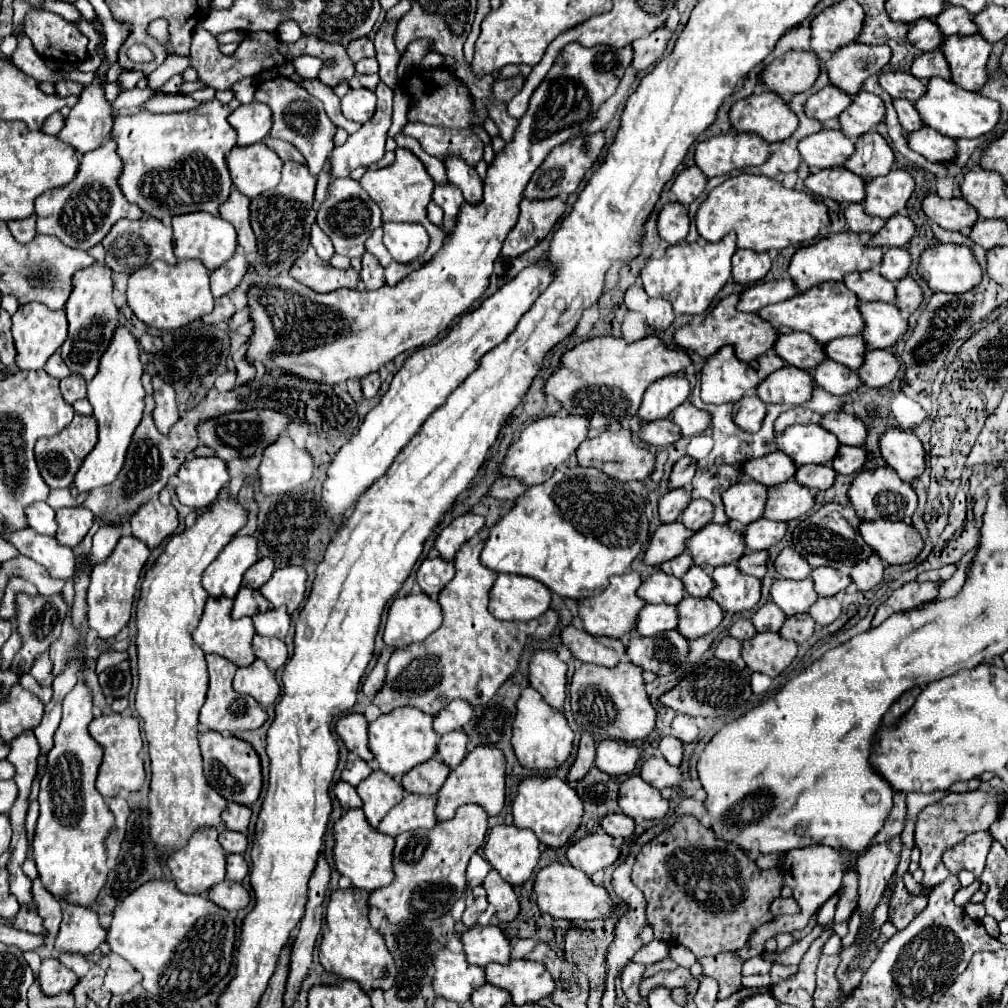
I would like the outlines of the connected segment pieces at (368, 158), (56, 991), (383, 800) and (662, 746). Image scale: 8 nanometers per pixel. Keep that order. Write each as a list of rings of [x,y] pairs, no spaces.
[[[380,81],[376,85],[374,93],[378,97],[378,107],[376,107],[374,117],[368,123],[364,123],[356,133],[352,133],[344,145],[340,145],[340,147],[336,147],[332,151],[332,157],[330,157],[330,173],[332,173],[332,177],[348,177],[348,173],[352,169],[356,169],[358,165],[372,165],[372,163],[376,163],[376,161],[380,161],[384,157],[384,143],[386,143],[386,137],[388,137],[388,129],[392,125],[394,89],[390,89],[386,83]]]
[[[44,959],[40,973],[38,973],[40,989],[46,995],[60,995],[70,993],[78,981],[74,971],[66,969],[58,959]]]
[[[372,771],[360,785],[356,787],[362,799],[362,811],[366,821],[376,827],[384,815],[402,799],[402,785],[382,771]]]
[[[672,735],[662,737],[658,743],[658,751],[670,765],[680,765],[680,761],[682,761],[682,741],[680,739],[676,739]]]

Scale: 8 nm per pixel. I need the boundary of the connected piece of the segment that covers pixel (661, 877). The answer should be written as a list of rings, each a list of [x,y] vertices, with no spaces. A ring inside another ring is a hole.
[[[682,815],[672,827],[644,843],[632,869],[634,885],[646,897],[654,937],[688,947],[698,959],[746,945],[756,927],[772,921],[770,903],[784,885],[778,869],[760,869],[736,845],[716,839],[694,815]]]

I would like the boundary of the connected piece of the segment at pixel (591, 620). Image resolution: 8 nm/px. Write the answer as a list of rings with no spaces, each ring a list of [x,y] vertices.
[[[628,571],[624,575],[610,577],[610,585],[600,595],[580,599],[578,617],[584,625],[584,631],[588,631],[590,635],[606,635],[606,637],[614,637],[614,639],[620,639],[624,633],[630,633],[636,625],[640,609],[644,607],[644,601],[636,595],[640,585],[642,585],[640,575],[636,571]]]

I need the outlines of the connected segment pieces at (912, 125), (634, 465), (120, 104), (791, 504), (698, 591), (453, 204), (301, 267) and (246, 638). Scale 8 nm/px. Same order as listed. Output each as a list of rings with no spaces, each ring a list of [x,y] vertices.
[[[896,99],[896,101],[894,101],[894,109],[896,109],[898,121],[900,121],[900,125],[902,125],[902,129],[904,129],[906,133],[912,133],[912,131],[916,131],[916,129],[922,127],[920,115],[916,113],[916,109],[914,109],[914,105],[912,105],[910,101]]]
[[[620,429],[620,431],[604,431],[594,439],[586,439],[578,451],[578,463],[582,467],[596,467],[600,471],[604,471],[610,477],[616,477],[618,481],[642,481],[644,477],[648,477],[654,471],[654,455],[650,451],[646,451],[644,447],[638,447],[632,443],[632,435],[628,429]]]
[[[135,87],[131,90],[122,92],[112,101],[112,106],[124,112],[138,110],[144,102],[153,97],[153,94],[154,90],[148,87],[145,89]]]
[[[794,479],[768,489],[768,505],[764,517],[772,521],[792,521],[808,513],[814,505],[810,489],[798,485]]]
[[[698,565],[688,569],[688,573],[684,573],[682,583],[684,583],[686,593],[692,595],[692,597],[708,597],[708,593],[714,587],[712,577],[706,573],[706,569],[702,569]]]
[[[446,181],[446,183],[434,187],[432,199],[444,209],[444,223],[442,223],[442,227],[444,227],[444,231],[450,231],[454,227],[454,217],[458,215],[458,209],[460,209],[460,205],[464,201],[460,189],[456,189],[456,185]]]
[[[312,247],[296,259],[290,275],[318,293],[336,291],[342,287],[358,287],[360,283],[360,275],[354,269],[334,269],[330,263],[324,265]]]
[[[208,597],[206,607],[204,607],[204,615],[200,619],[200,625],[192,633],[192,637],[202,647],[204,653],[216,653],[216,655],[230,659],[238,667],[246,667],[256,659],[254,651],[252,651],[252,637],[256,635],[256,631],[254,631],[250,617],[232,619],[230,609],[232,609],[232,599],[228,599],[228,597]]]

